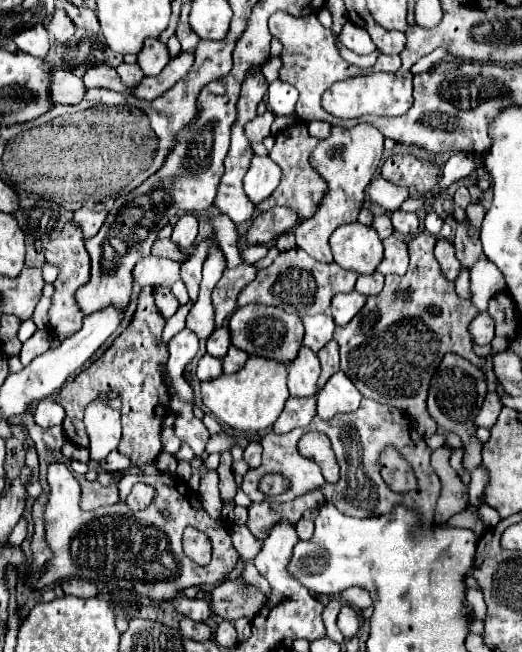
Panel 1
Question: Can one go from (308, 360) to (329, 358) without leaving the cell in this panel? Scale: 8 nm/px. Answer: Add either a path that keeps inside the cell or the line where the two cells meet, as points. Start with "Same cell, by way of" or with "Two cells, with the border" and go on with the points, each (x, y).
Two cells, with the border (317, 352), (321, 363), (321, 375), (317, 382), (318, 391)

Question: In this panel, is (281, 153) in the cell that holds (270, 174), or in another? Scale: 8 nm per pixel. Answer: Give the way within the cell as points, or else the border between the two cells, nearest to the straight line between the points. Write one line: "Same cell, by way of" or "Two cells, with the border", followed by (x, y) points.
Two cells, with the border (255, 205), (267, 199), (276, 190), (281, 181), (280, 166), (272, 161), (269, 154)

